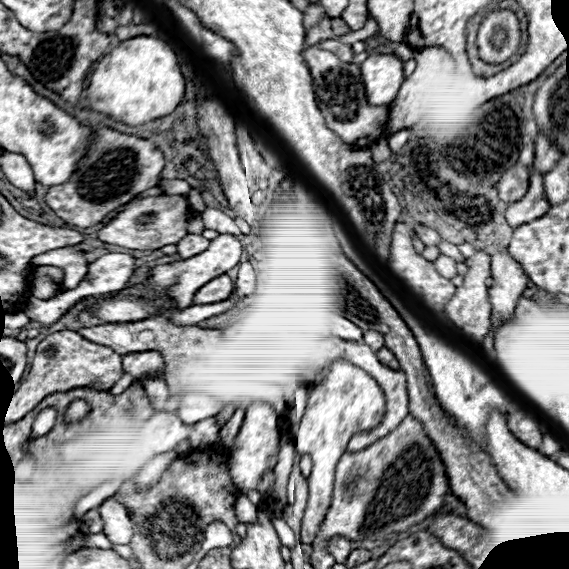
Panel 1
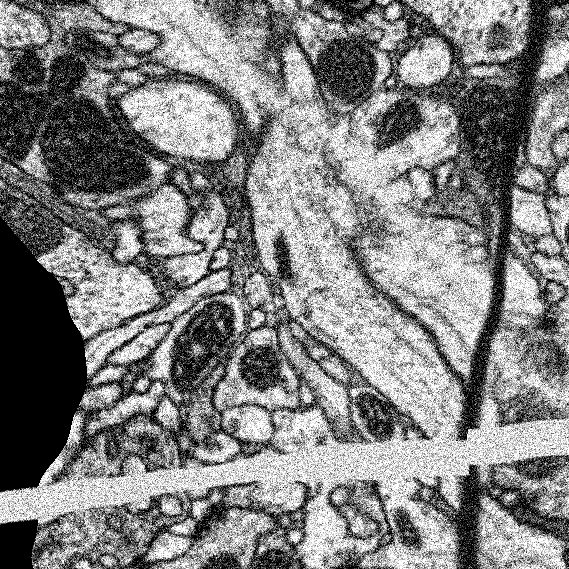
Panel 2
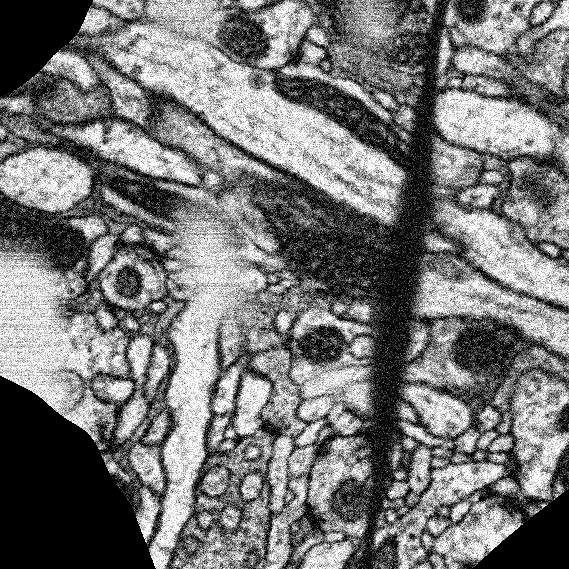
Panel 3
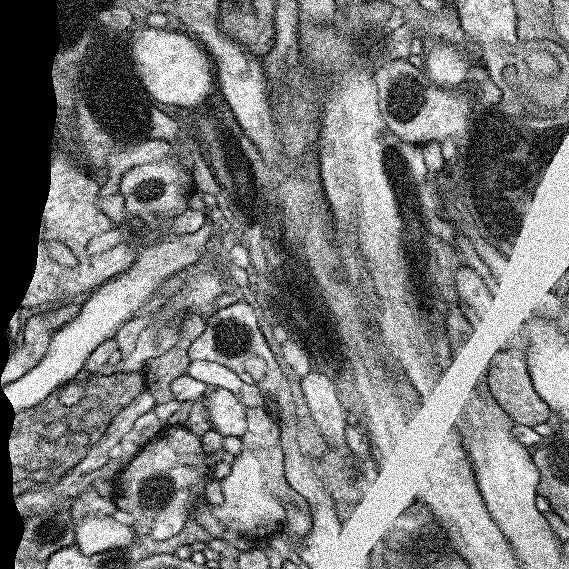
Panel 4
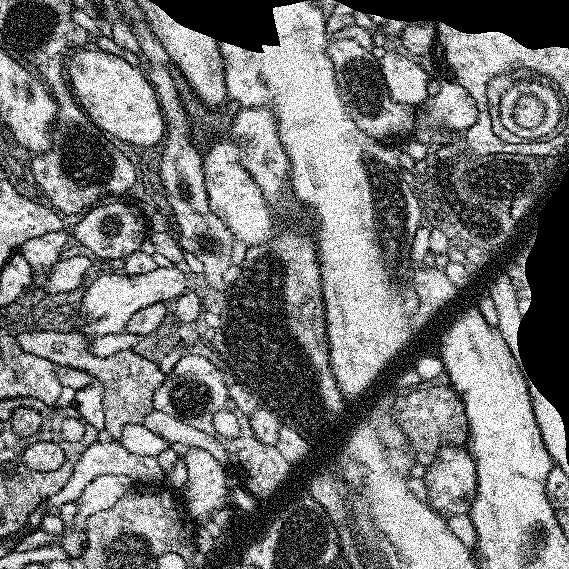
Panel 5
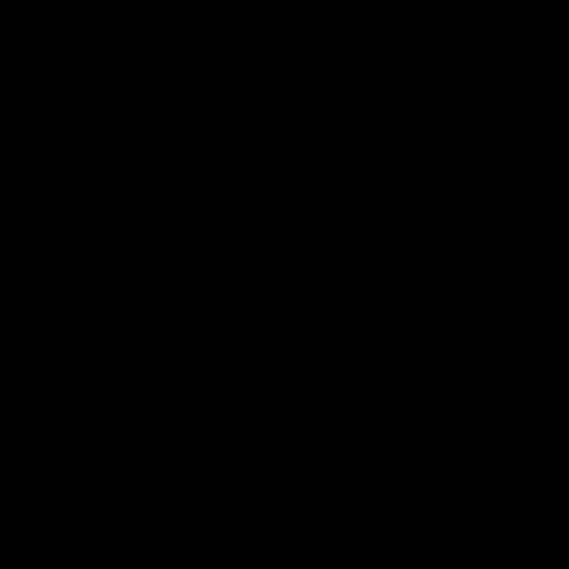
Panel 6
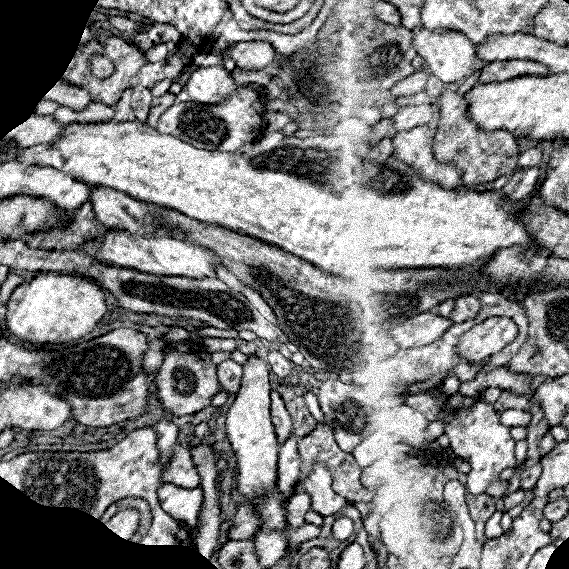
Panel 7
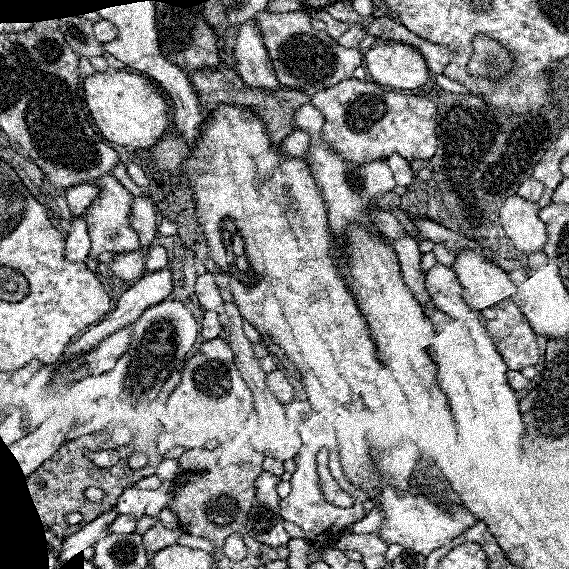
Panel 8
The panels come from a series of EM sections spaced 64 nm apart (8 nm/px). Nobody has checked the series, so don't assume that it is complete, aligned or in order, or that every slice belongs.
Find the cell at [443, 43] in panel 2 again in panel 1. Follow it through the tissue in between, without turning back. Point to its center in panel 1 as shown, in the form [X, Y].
[386, 78]

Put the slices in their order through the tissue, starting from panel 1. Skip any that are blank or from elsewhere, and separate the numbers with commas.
1, 5, 7, 3, 4, 8, 2

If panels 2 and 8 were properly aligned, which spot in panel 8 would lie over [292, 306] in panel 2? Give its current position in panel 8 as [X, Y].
[246, 308]

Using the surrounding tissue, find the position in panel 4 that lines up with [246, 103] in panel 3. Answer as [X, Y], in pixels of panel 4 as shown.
[357, 143]

